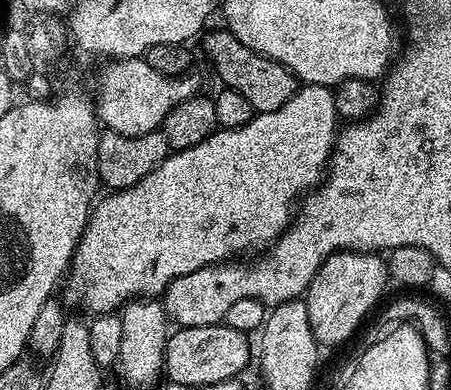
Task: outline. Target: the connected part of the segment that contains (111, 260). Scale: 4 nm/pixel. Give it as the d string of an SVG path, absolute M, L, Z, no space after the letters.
M306 83L297 86L294 97L290 97L290 101L286 101L286 105L282 105L282 109L253 114L252 120L246 125L218 129L210 137L206 137L206 141L198 141L198 145L194 145L190 149L172 151L154 170L146 173L146 177L142 177L142 181L121 191L113 190L104 200L101 198L93 206L92 213L88 216L88 223L84 226L80 243L76 247L76 254L72 256L70 274L66 279L69 297L74 302L81 303L86 310L92 311L93 316L116 313L123 308L125 303L133 299L163 296L167 287L178 277L186 277L198 269L212 267L216 263L235 260L237 257L243 256L240 255L243 251L260 253L271 247L280 238L280 234L288 230L301 200L313 189L320 186L328 170L328 160L332 158L332 149L336 145L336 136L341 123L340 115L336 111L336 96L333 88Z

